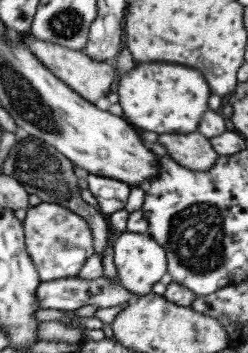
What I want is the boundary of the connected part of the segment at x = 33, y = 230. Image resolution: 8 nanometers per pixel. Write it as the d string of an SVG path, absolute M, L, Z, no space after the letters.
M40 202L30 206L22 221L24 246L36 270L39 282L77 276L85 260L93 255L92 235L84 218L55 203Z

